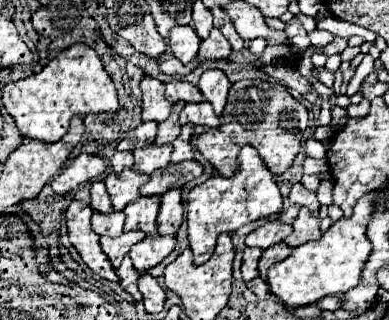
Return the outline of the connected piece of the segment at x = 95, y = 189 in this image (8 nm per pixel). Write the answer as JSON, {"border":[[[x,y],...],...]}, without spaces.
{"border":[[[100,180],[94,182],[90,194],[92,194],[92,202],[90,202],[92,210],[96,210],[96,212],[112,212],[114,210],[112,208],[112,202],[110,202],[110,196],[106,192],[104,182],[100,182]]]}

